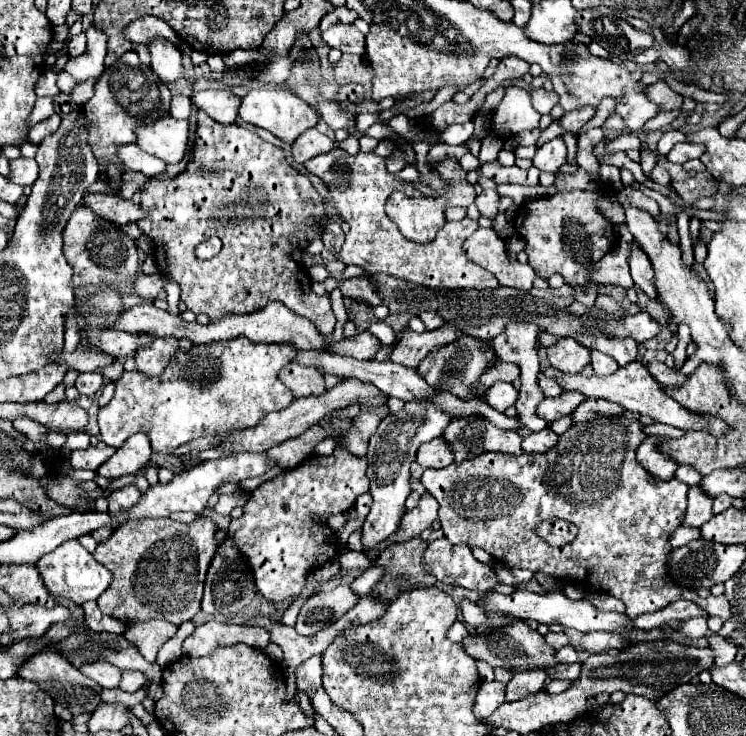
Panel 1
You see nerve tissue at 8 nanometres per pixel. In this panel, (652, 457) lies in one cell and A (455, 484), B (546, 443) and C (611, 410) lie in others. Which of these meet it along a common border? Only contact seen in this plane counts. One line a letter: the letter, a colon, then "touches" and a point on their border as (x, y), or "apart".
A: touches (646, 468)
B: apart
C: apart

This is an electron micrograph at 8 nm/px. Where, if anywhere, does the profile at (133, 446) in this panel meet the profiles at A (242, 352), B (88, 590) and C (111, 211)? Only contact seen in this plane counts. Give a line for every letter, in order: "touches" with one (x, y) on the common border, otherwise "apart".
A: touches (134, 434)
B: apart
C: apart

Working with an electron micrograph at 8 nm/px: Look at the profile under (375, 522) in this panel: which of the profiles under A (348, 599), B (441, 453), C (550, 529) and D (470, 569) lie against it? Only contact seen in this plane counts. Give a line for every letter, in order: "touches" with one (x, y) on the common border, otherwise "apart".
A: apart
B: touches (426, 442)
C: apart
D: apart

